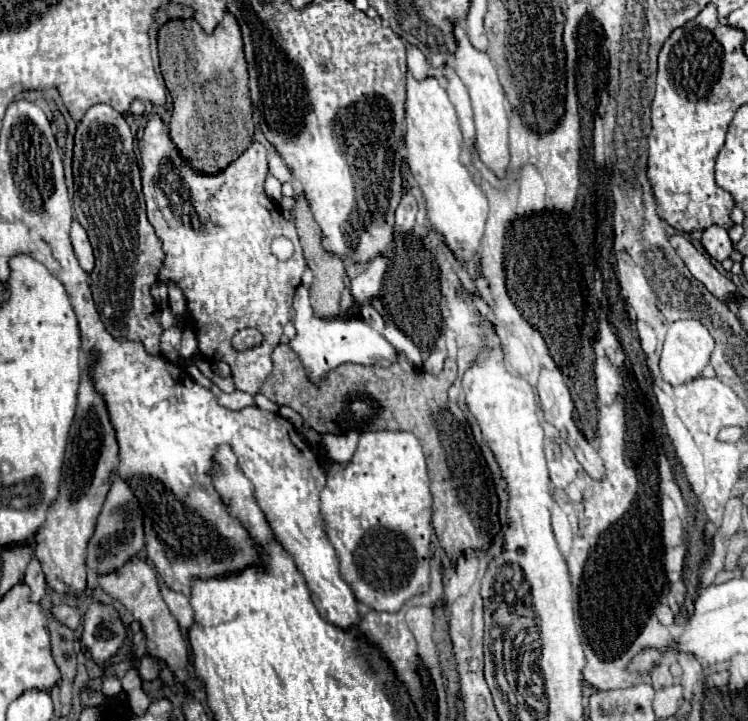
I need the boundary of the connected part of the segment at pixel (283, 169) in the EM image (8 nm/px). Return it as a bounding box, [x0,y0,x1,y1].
[268,154,292,182]

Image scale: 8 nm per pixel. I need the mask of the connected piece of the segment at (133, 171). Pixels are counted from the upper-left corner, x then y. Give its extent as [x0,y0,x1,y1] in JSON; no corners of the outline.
[72,104,164,356]

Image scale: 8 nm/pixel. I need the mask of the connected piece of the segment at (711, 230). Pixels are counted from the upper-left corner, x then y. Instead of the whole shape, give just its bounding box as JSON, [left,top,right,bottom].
[700,224,732,262]

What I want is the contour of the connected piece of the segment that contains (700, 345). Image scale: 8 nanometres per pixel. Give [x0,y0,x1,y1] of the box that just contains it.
[660,320,714,386]

